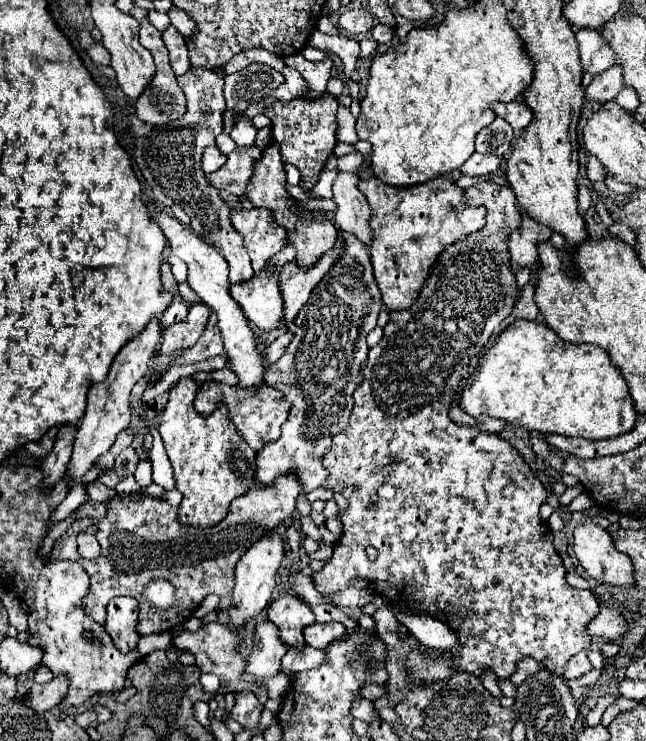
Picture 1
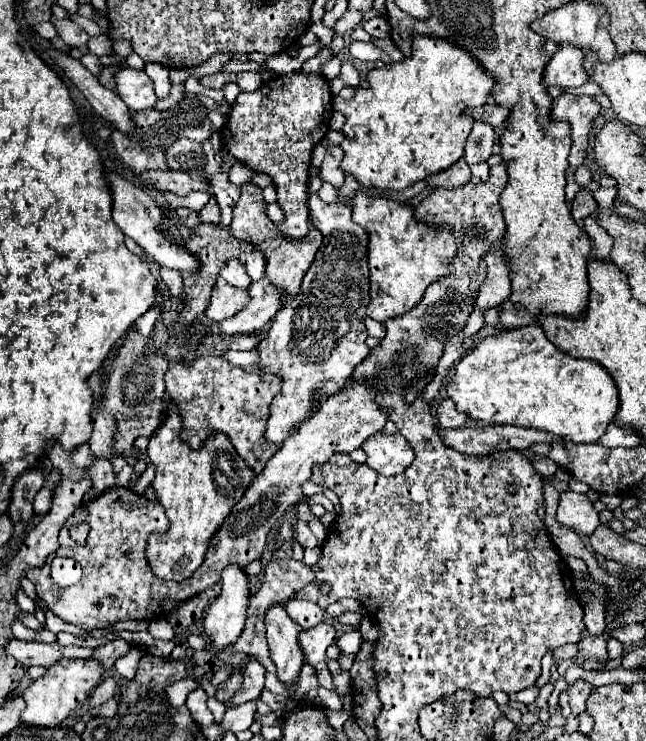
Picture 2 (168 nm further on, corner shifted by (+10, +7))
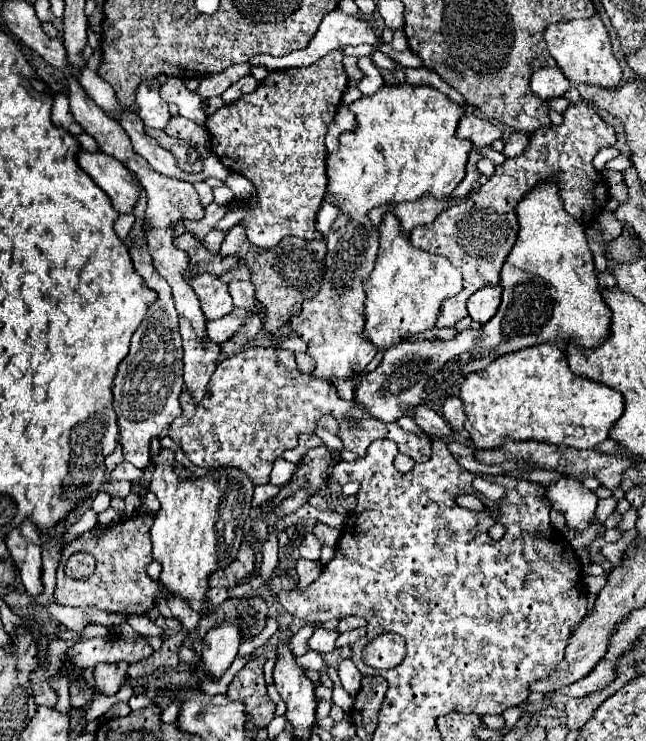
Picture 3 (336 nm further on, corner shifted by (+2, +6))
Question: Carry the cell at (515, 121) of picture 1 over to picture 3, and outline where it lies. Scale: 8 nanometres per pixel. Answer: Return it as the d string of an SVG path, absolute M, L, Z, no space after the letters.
M464 114L458 122L456 138L470 140L476 148L490 146L494 140L502 138L502 130L486 118L478 118L474 114Z

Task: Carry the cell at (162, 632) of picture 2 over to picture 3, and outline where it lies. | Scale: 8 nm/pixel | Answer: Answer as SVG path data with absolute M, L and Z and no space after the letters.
M138 614L138 616L128 616L126 622L142 636L164 636L164 630L158 628L146 614Z

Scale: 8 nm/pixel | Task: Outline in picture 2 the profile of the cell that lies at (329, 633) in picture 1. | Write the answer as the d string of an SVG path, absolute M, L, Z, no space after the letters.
M320 623L320 625L312 627L312 629L300 631L298 643L300 643L300 647L302 647L304 655L306 655L306 661L316 669L318 683L324 689L328 689L328 691L332 691L332 693L336 693L340 697L344 711L352 711L352 695L350 693L340 695L332 685L330 671L326 669L326 649L334 643L334 637L336 637L336 629L330 623Z

